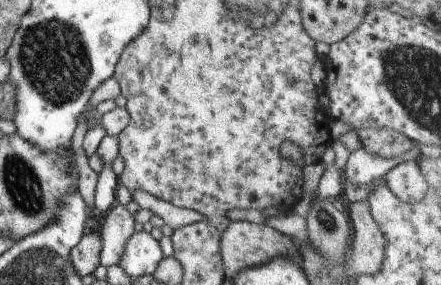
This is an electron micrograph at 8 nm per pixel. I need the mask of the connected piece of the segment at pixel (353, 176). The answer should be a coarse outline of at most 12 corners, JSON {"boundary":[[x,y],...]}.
{"boundary":[[414,142],[404,158],[388,160],[364,148],[350,152],[341,173],[352,186],[383,178],[424,151]]}

